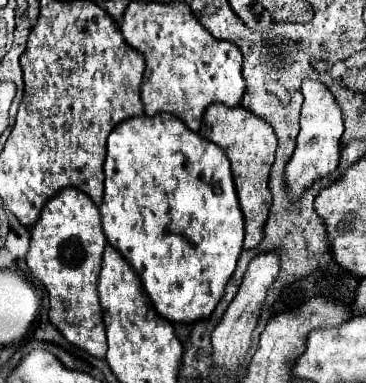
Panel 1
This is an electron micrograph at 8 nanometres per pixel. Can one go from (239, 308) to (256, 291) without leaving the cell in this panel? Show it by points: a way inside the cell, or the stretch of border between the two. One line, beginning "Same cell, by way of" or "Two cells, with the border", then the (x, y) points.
Same cell, by way of (241, 305)

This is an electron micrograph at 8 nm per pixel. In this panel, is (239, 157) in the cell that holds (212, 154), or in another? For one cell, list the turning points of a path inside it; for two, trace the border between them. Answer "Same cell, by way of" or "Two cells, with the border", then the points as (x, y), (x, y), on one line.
Two cells, with the border (198, 132), (204, 139), (212, 141), (212, 143), (221, 147), (226, 157), (230, 160), (234, 185), (236, 186), (240, 209), (245, 221), (244, 237)

